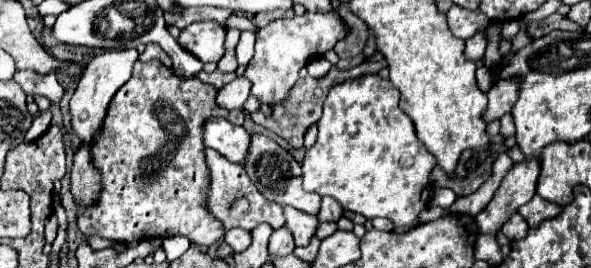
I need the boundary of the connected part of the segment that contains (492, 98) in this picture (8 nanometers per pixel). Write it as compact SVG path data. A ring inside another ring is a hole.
M513 77L509 81L505 81L505 79L495 81L495 85L487 91L489 105L485 111L485 121L493 121L493 119L499 119L505 113L509 113L517 101L519 89L521 89L521 85L517 85L517 81L513 81Z

